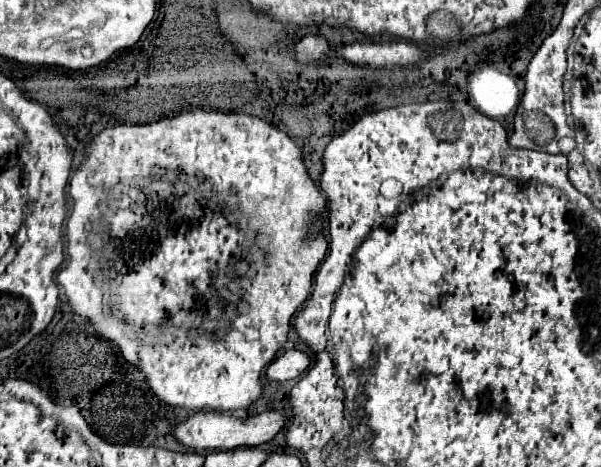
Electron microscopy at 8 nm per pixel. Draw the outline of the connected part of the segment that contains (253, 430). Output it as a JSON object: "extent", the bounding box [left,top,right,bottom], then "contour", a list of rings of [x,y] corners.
{"extent":[172,411,286,451],"contour":[[[200,411],[200,413],[192,413],[190,417],[186,417],[182,423],[178,423],[176,427],[172,427],[172,437],[182,443],[188,449],[220,449],[220,451],[230,451],[230,449],[238,449],[238,447],[258,447],[266,441],[270,441],[286,423],[286,417],[278,411],[266,411],[260,415],[252,415],[246,419],[236,419],[232,415],[226,413],[214,413],[214,411]]]}

